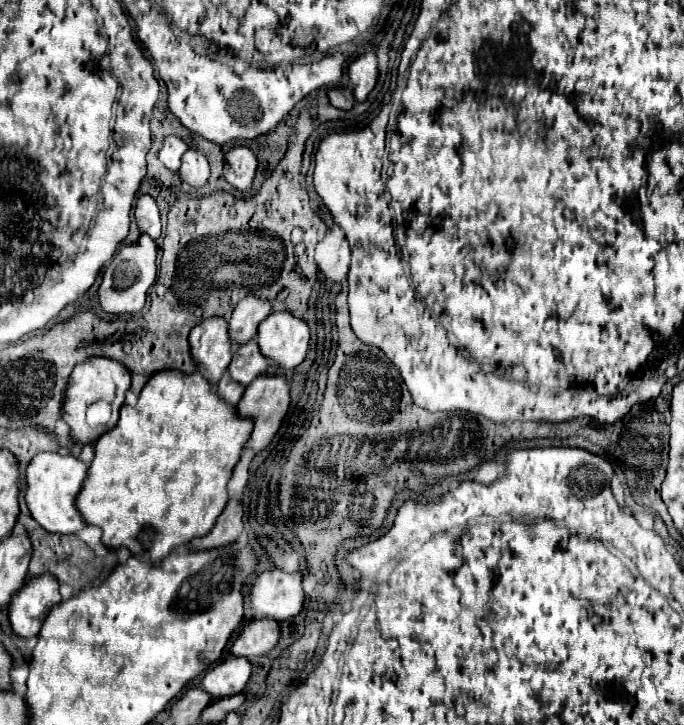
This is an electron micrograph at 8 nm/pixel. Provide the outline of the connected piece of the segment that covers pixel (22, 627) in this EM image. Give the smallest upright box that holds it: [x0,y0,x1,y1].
[10,574,60,638]

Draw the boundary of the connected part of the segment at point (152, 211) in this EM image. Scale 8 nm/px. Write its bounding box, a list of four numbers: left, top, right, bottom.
[134,196,160,240]

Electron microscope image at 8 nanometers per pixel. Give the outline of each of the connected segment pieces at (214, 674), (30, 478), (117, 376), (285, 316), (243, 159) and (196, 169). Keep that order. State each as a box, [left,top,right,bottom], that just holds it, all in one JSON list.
[[200,658,252,698],[26,452,86,534],[60,358,130,444],[258,312,310,370],[224,146,258,192],[178,150,210,188]]

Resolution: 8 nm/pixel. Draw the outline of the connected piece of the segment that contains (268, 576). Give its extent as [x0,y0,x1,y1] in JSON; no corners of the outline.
[250,570,304,622]

